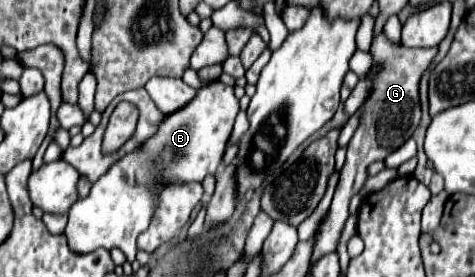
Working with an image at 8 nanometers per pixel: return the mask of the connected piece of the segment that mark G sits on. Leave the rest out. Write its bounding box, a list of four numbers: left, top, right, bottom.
[312,33,438,261]

